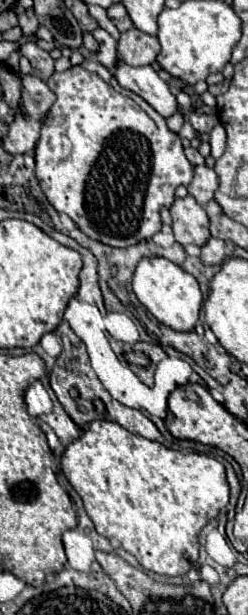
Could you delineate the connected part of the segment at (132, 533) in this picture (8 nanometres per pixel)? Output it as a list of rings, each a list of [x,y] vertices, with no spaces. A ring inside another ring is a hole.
[[[105,419],[91,421],[83,429],[81,437],[65,449],[61,457],[61,471],[81,495],[85,511],[95,523],[99,535],[129,551],[147,571],[169,577],[185,575],[195,565],[199,557],[201,529],[217,517],[221,507],[229,503],[225,467],[217,459],[199,453],[173,451]]]

